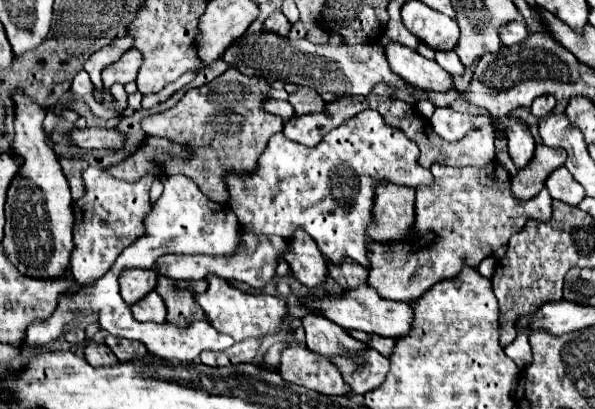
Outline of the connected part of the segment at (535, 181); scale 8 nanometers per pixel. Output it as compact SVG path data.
M538 145L532 163L524 167L524 171L518 171L516 177L512 177L510 181L512 195L518 201L528 201L536 197L542 191L548 175L562 165L564 165L564 151L552 149L546 145Z

